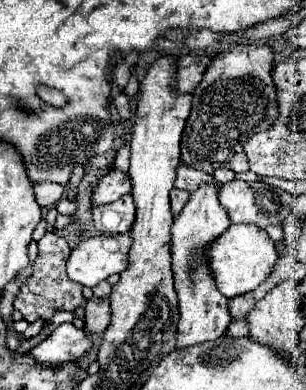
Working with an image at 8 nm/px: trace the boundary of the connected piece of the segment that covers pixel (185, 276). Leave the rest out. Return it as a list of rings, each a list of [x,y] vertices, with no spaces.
[[[203,184],[197,188],[177,220],[171,226],[171,270],[175,280],[175,292],[179,298],[179,324],[177,324],[177,348],[187,348],[193,344],[217,340],[225,334],[231,316],[227,310],[227,298],[217,290],[215,280],[209,272],[205,258],[197,258],[205,254],[205,248],[221,236],[231,226],[231,220],[225,208],[219,204],[219,190],[211,184]]]

